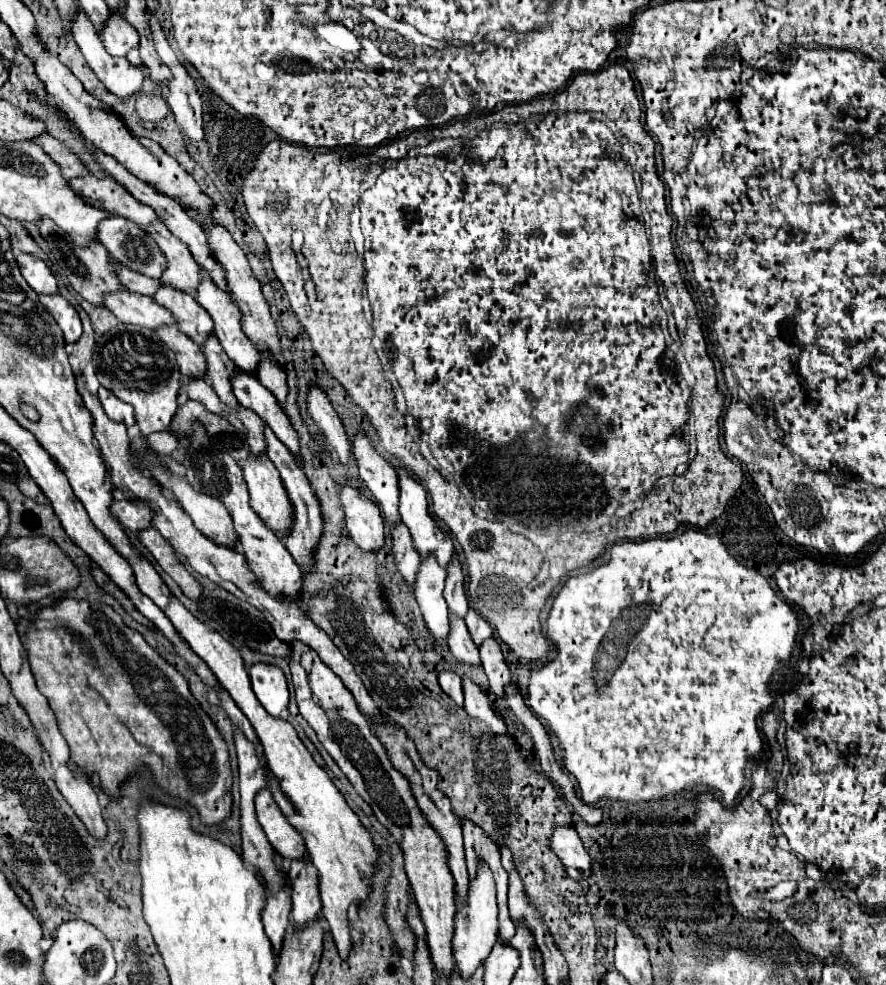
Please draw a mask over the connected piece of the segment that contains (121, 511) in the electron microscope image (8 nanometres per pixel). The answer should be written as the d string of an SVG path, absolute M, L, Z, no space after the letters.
M114 501L110 507L112 515L122 523L128 531L144 531L152 525L152 509L144 501Z

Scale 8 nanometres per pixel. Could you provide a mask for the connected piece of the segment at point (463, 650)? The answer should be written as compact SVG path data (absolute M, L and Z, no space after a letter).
M450 615L450 633L448 633L448 649L452 651L452 655L468 665L478 667L480 665L480 657L478 657L478 647L474 645L466 623L462 617L458 615Z

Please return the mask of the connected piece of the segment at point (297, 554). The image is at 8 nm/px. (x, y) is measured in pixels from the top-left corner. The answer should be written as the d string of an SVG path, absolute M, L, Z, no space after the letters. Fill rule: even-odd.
M266 427L266 445L268 445L268 457L270 461L276 465L276 469L280 471L282 475L282 481L284 481L284 487L288 491L288 497L292 499L292 505L296 509L296 521L292 525L292 533L290 537L286 537L286 549L290 551L290 555L294 557L294 561L298 563L298 567L302 571L314 571L314 549L316 549L316 541L320 541L322 537L322 517L320 517L320 505L314 497L314 491L310 489L310 483L308 479L304 477L304 471L302 467L298 465L298 461L292 457L292 453L288 453L288 449L284 449L284 445L280 445L280 441L274 437L272 429Z

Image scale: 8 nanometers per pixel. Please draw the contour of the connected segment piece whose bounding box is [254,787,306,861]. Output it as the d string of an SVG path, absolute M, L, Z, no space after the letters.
M260 789L256 793L256 815L258 815L258 823L262 825L270 845L284 855L286 861L294 861L296 857L304 857L306 847L304 847L304 839L300 837L300 833L288 823L288 819L284 817L284 813L280 811L280 807L276 805L272 791Z

